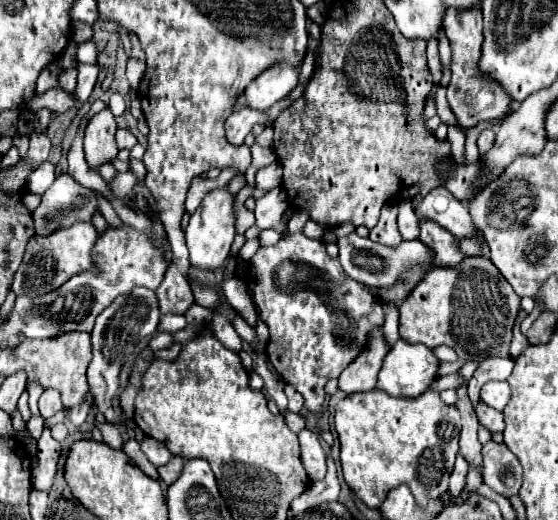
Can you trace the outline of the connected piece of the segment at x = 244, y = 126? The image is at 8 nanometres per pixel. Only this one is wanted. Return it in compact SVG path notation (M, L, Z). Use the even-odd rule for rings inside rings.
M242 107L240 111L234 111L226 119L226 137L232 145L242 145L244 137L250 133L252 125L262 123L266 125L266 113L250 107Z

